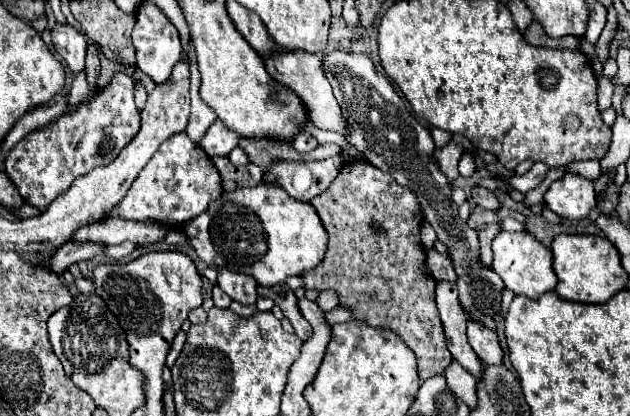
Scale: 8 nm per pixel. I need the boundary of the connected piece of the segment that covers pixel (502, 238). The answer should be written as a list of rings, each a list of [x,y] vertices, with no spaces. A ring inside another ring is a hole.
[[[500,232],[492,240],[494,250],[494,264],[492,270],[504,280],[506,288],[514,292],[516,296],[526,296],[532,300],[538,300],[542,294],[556,288],[556,272],[552,268],[552,252],[540,244],[532,234],[528,232]]]

